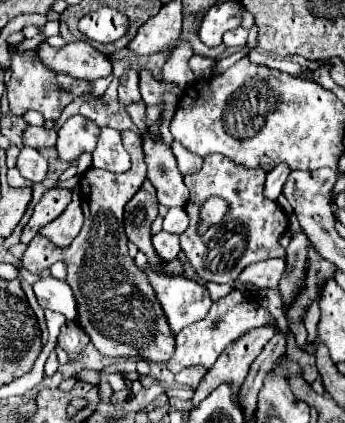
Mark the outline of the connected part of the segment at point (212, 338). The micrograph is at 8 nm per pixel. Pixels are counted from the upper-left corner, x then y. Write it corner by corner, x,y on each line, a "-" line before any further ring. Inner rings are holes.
234,289
232,293
228,293
226,297
222,297
220,301
212,303
208,315
202,321
196,321
188,327
184,327
178,335
176,335
176,349
174,355
164,363
168,371
178,373
186,367
194,367
194,365
202,365
204,369
210,369
210,365
218,359
218,355
232,343
236,341
240,335
244,335
250,329
256,327
274,327
276,319
264,311
264,307
258,301
258,295
254,293
242,293
238,289
-
212,317
220,317
220,325
216,325
216,329
212,329

